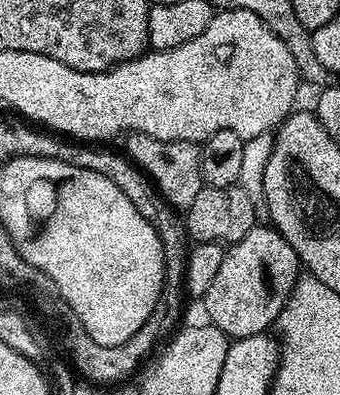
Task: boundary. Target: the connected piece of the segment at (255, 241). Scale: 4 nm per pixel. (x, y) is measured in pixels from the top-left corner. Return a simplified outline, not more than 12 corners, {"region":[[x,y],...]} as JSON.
{"region":[[271,225],[225,250],[202,306],[232,339],[265,334],[301,274]]}

